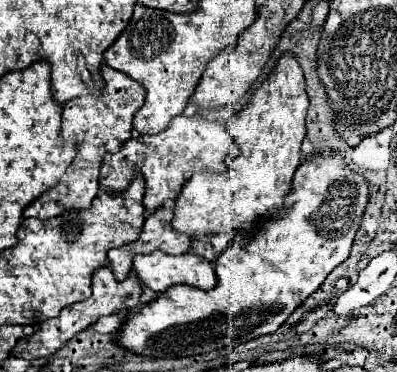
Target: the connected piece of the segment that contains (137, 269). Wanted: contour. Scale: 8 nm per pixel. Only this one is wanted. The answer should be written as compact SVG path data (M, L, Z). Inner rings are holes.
M153 251L149 255L137 255L133 259L133 273L139 277L139 281L143 285L153 289L155 293L163 293L165 289L169 289L171 285L177 285L177 283L199 287L199 289L213 289L217 283L217 275L213 271L213 265L195 253L165 255L163 251Z

